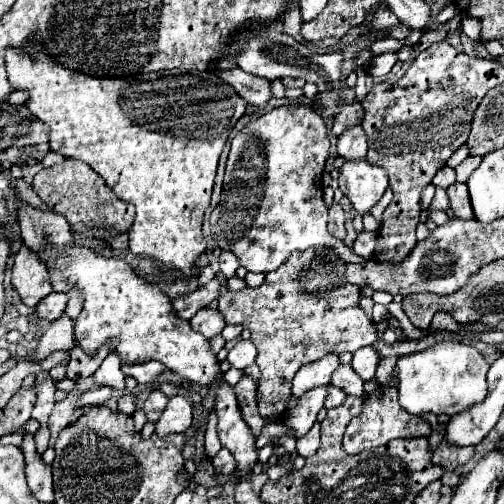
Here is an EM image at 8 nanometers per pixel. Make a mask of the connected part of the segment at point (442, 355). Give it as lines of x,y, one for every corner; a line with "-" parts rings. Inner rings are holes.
445,340
423,352
399,358
399,404
413,416
421,414
459,414
487,396
489,362
475,346

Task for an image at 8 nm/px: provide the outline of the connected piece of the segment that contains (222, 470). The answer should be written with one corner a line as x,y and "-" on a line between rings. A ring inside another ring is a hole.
221,448
217,456
211,460
217,474
233,474
235,472
235,458
227,448

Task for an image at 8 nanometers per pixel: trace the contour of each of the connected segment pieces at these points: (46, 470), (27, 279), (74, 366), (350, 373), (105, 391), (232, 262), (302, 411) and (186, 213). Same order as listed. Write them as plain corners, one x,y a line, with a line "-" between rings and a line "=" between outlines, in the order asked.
23,436
21,452
25,454
27,462
27,482
29,490
35,498
41,502
53,502
53,480
51,480
51,466
41,460
41,456
35,452
33,436
=
21,246
21,250
15,254
11,284
17,290
21,302
27,306
37,306
39,300
43,300
51,292
47,266
27,246
=
107,344
107,348
99,348
99,352
95,352
95,356
87,356
87,352
83,352
79,346
75,346
71,350
71,360
69,360
65,378
79,380
79,378
91,376
113,350
115,350
115,344
=
339,366
331,376
331,384
349,396
363,396
363,380
351,366
=
101,386
101,388
93,388
93,390
85,390
79,398
77,398
77,406
79,408
85,408
85,406
101,406
109,400
111,396
111,388
107,386
=
221,252
221,256
219,256
219,272
221,272
225,278
231,278
231,276
235,276
237,268
239,268
237,256
231,254
231,252
=
319,386
319,388
313,388
309,392
305,392
303,398
299,398
297,406
291,408
285,414
283,426
289,428
295,434
295,438
305,436
311,430
311,426
315,424
317,412
323,408
325,396
327,396
327,388
325,386
=
9,48
5,52
5,62
9,82
17,90
25,88
31,94
27,108
41,122
49,124
51,150
87,162
121,200
135,204
137,214
129,230
129,250
133,254
157,258
161,264
179,268
181,274
189,276
193,262
207,246
201,234
203,214
211,202
221,150
237,120
245,114
245,100
209,70
163,70
133,78
91,78
55,64
55,60
43,52
43,48
33,48
31,54
25,54
23,50
15,52

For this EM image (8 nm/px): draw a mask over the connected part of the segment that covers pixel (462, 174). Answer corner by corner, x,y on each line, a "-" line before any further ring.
469,156
467,160
463,160
463,162
455,168
455,172
457,172
457,182
467,182
469,176
471,176
471,172
473,172
479,164
481,164
481,158
479,158
479,156

